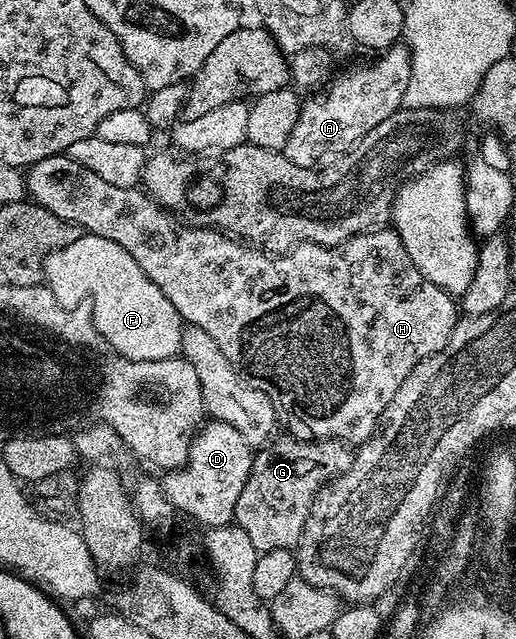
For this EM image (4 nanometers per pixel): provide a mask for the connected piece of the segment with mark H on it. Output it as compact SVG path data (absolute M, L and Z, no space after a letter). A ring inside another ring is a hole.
M54 155L53 157L45 157L45 161L37 161L33 166L26 168L25 171L25 191L34 202L40 203L45 209L49 209L49 213L57 213L57 217L62 217L64 221L73 221L73 225L81 225L84 232L88 235L96 235L97 237L105 237L105 241L113 241L113 245L121 245L121 249L125 249L125 253L129 253L133 257L133 261L137 261L137 265L141 265L141 269L149 277L149 281L153 281L153 285L157 285L157 289L161 289L161 293L165 293L165 297L169 297L169 301L177 309L177 313L183 318L184 324L197 326L198 329L203 329L216 341L217 346L224 353L228 361L232 363L233 369L245 381L255 389L261 390L266 397L272 401L275 406L278 418L281 420L282 426L288 427L290 434L297 439L315 440L320 439L338 439L339 442L348 445L362 445L375 434L377 428L380 426L381 420L386 416L388 407L391 406L393 397L397 397L397 393L401 389L403 382L409 377L409 373L413 373L413 369L417 364L422 363L424 359L429 358L430 355L435 355L441 349L445 349L445 345L449 341L449 337L453 333L455 324L457 322L457 303L451 294L445 289L441 289L437 285L433 285L433 281L429 281L429 277L425 277L421 273L421 269L417 269L417 265L413 265L413 261L409 257L409 253L405 253L405 245L401 241L401 237L393 229L380 229L377 231L366 231L360 235L349 237L345 241L341 241L332 247L325 245L317 245L316 243L302 243L297 245L289 252L280 254L276 257L274 254L260 251L232 236L224 235L221 231L213 231L209 227L193 227L183 222L177 215L171 214L163 207L159 206L146 191L140 189L138 186L134 187L118 187L117 185L109 185L109 181L97 177L97 173L93 173L93 169L85 169L85 165L77 165L77 161L73 161L66 155Z

